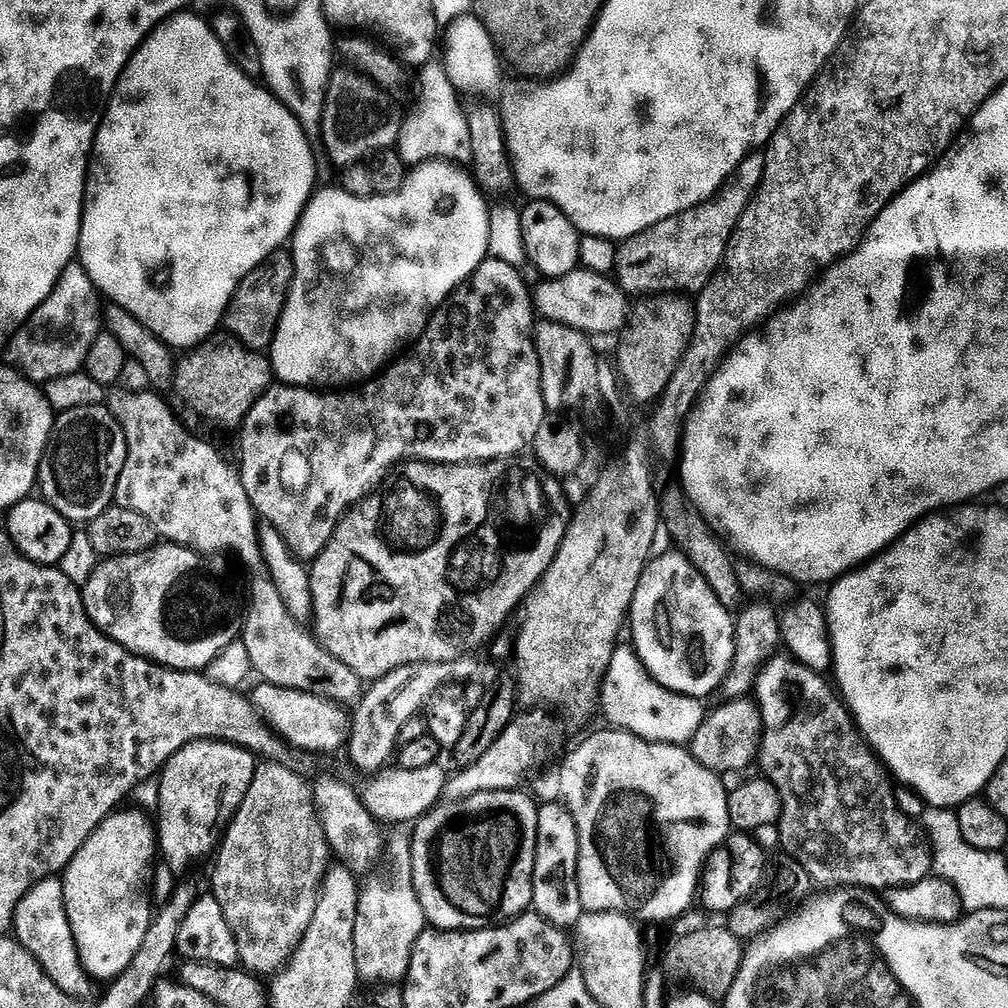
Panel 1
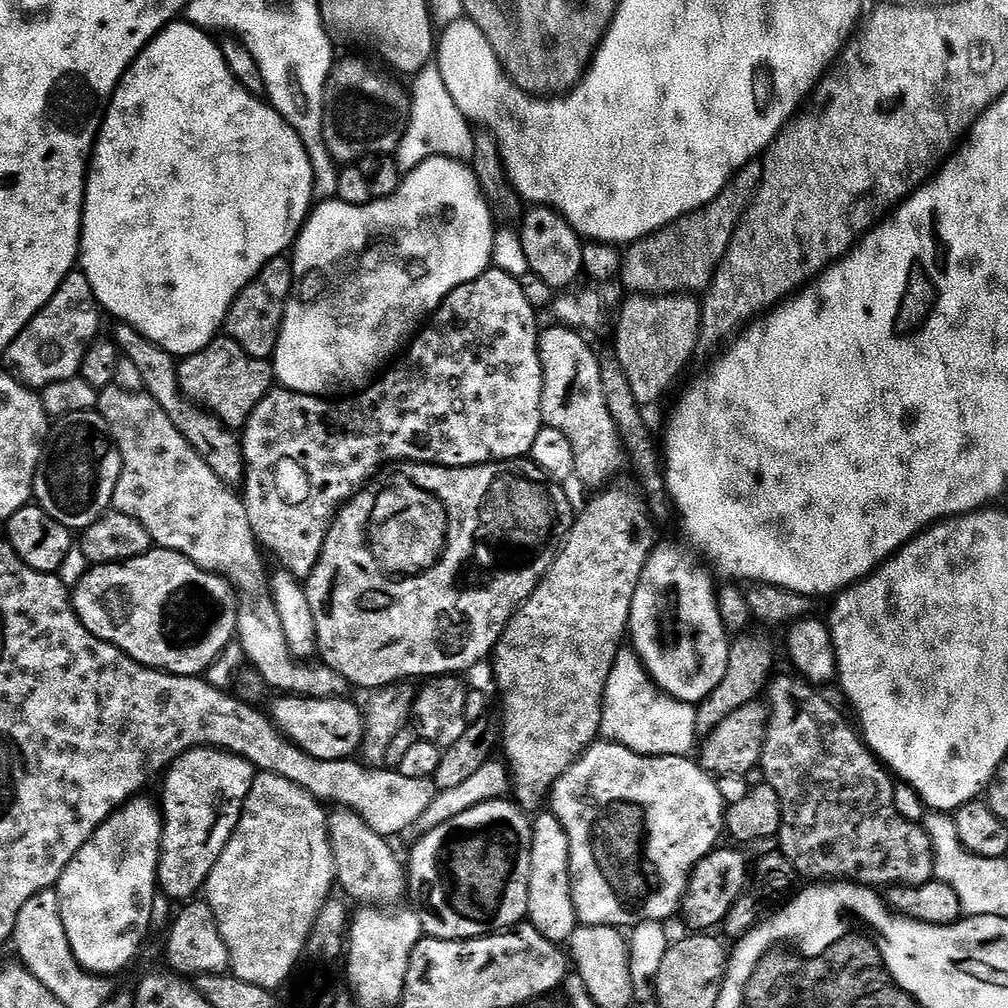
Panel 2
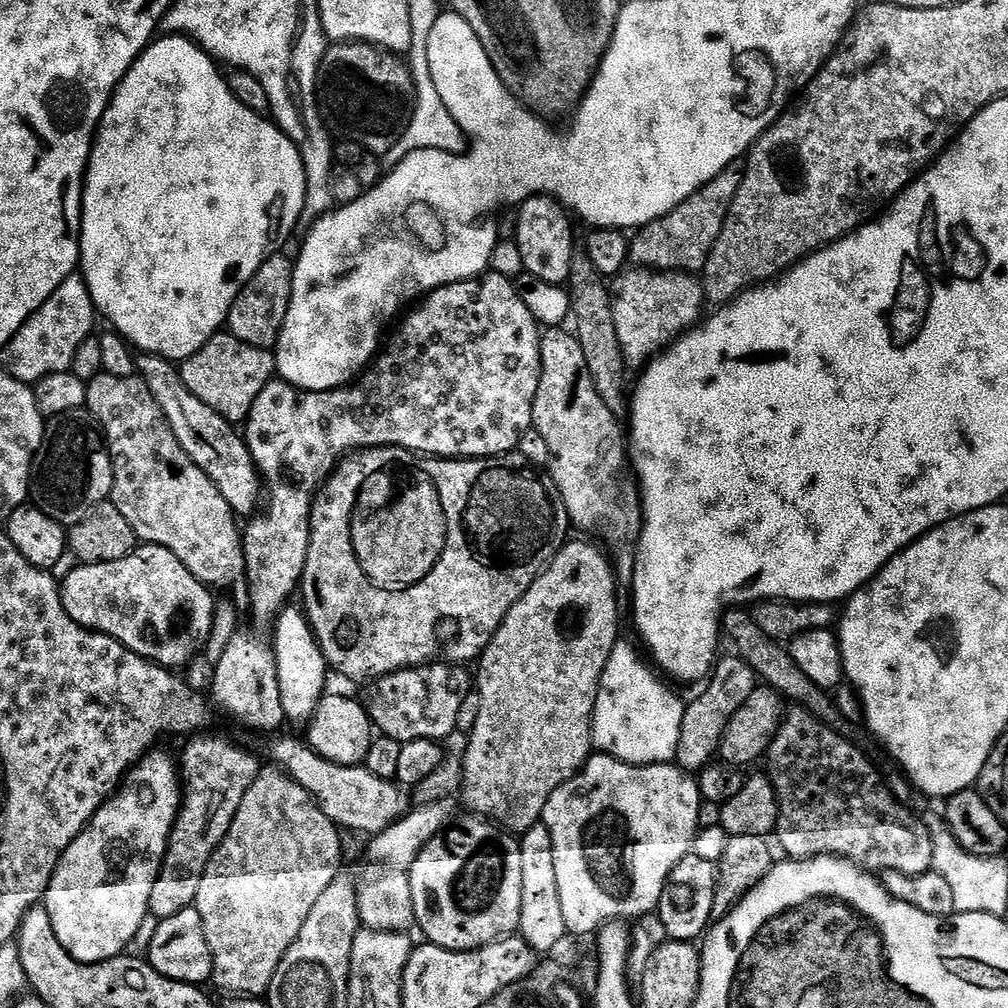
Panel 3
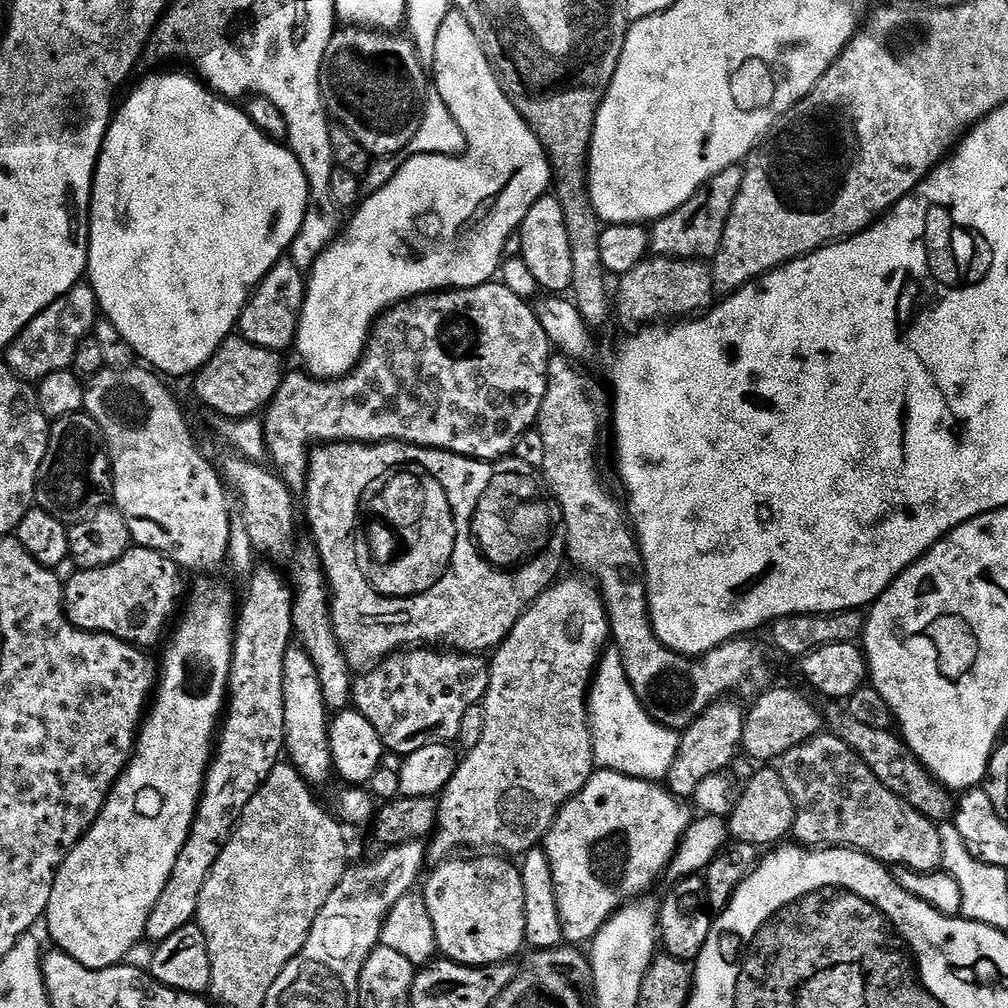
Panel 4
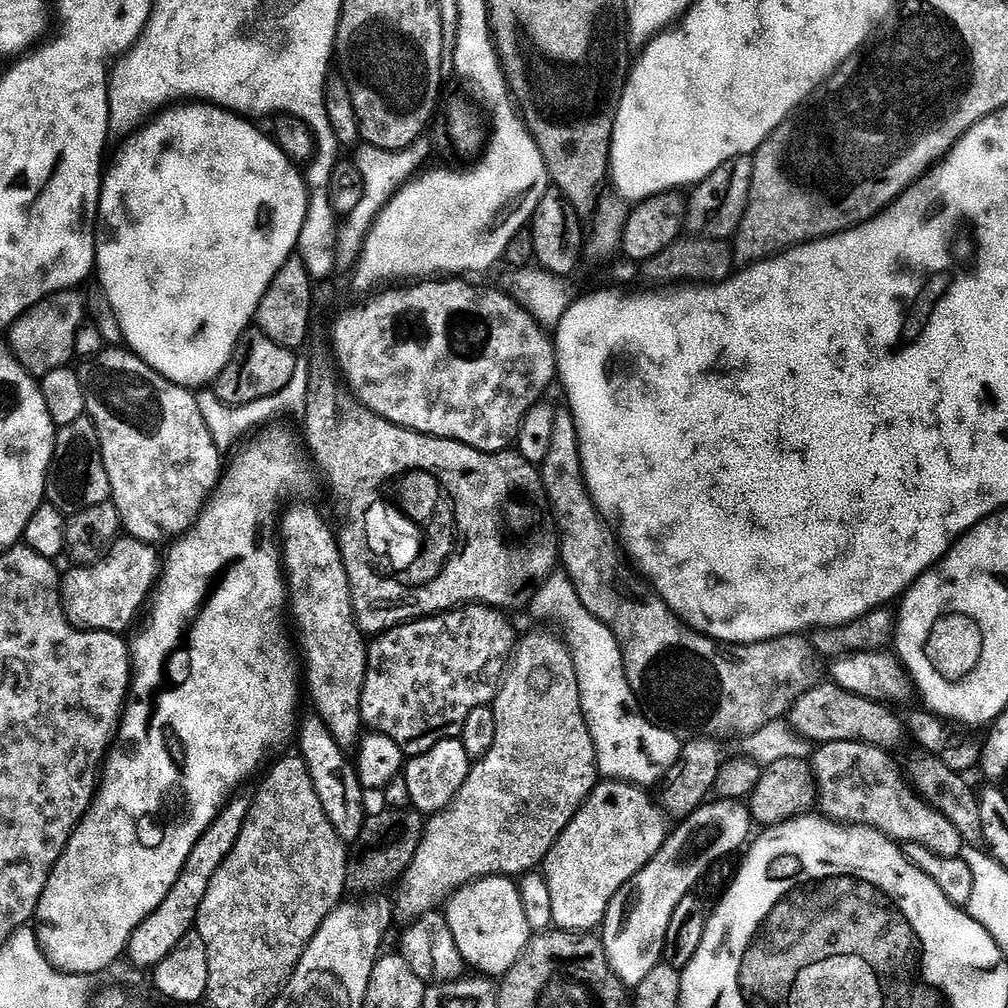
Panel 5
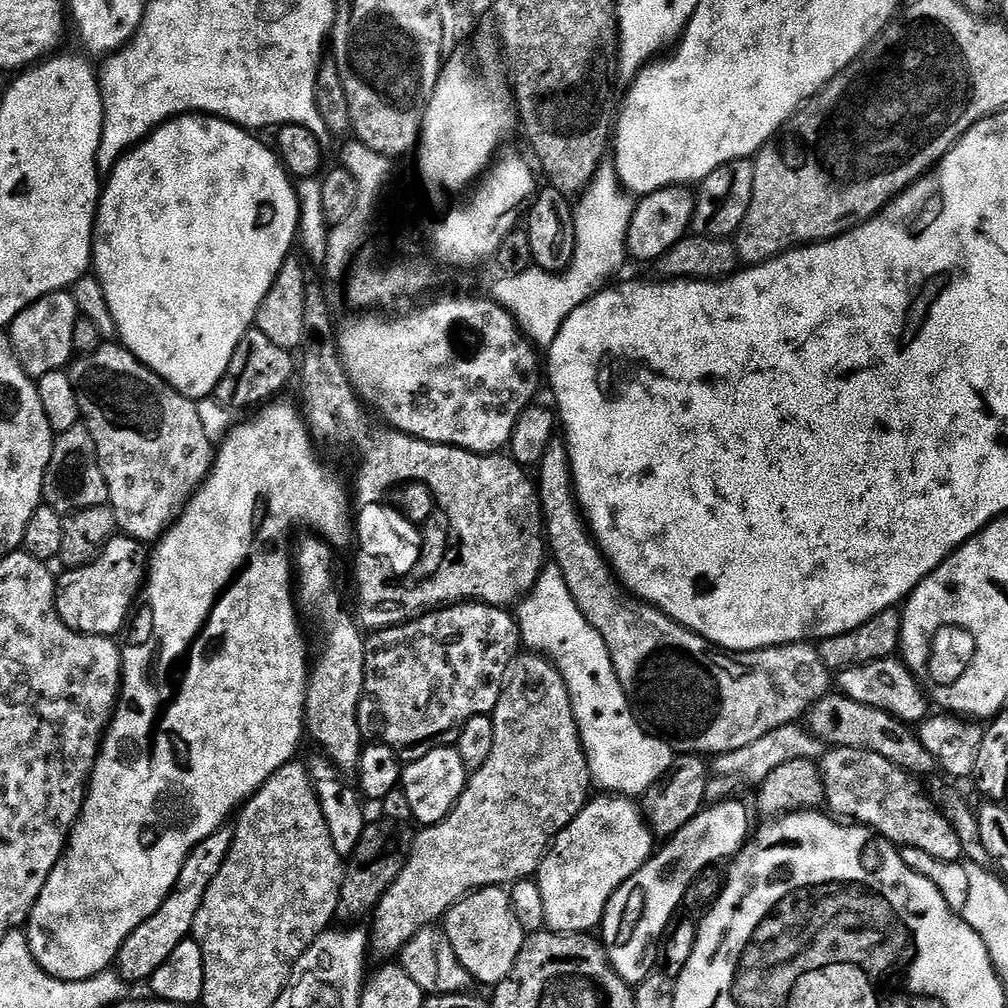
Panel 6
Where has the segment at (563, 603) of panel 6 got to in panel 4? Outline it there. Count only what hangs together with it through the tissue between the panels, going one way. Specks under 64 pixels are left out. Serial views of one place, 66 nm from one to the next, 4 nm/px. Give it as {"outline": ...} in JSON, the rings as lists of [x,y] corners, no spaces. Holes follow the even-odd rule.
{"outline":[[[615,650],[605,651],[600,658],[588,693],[588,722],[592,725],[592,752],[601,769],[657,782],[667,777],[674,754],[678,754],[680,732],[661,724],[644,707]]]}

